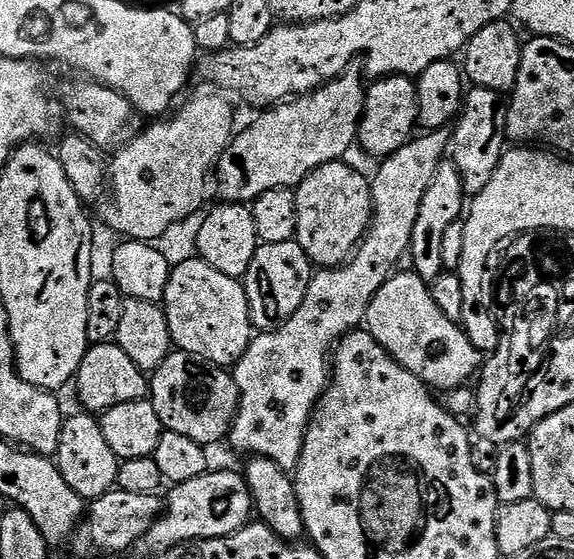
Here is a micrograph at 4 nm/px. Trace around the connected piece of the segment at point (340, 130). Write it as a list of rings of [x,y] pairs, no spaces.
[[[344,73],[307,95],[266,108],[252,127],[240,135],[238,132],[217,164],[218,198],[251,205],[261,193],[282,187],[294,189],[321,165],[340,162],[345,149],[356,146],[367,100],[365,83],[351,74]]]

